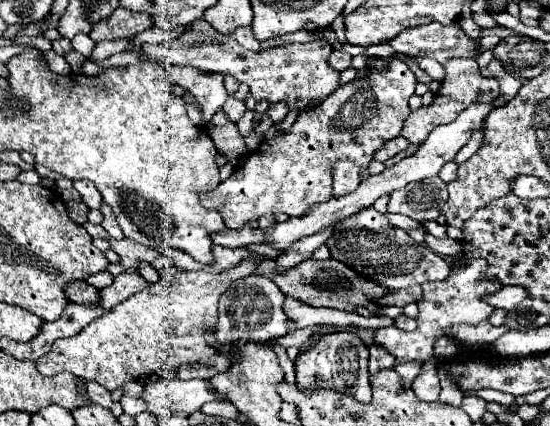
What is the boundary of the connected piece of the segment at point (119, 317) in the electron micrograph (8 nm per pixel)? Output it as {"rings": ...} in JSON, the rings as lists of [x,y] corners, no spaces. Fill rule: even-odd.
{"rings":[[[249,253],[239,265],[221,273],[183,271],[177,273],[173,281],[159,279],[145,291],[117,303],[113,311],[93,319],[81,333],[67,339],[57,339],[51,351],[35,361],[37,369],[47,377],[67,371],[85,381],[97,381],[107,391],[113,391],[123,387],[127,381],[163,373],[179,367],[181,363],[207,359],[217,353],[205,341],[205,333],[215,327],[219,297],[237,279],[255,275],[259,263],[265,259],[273,257]]]}

